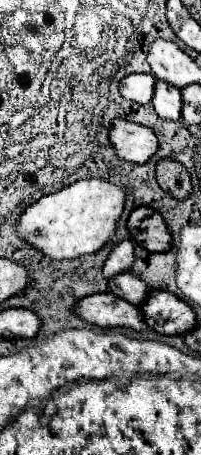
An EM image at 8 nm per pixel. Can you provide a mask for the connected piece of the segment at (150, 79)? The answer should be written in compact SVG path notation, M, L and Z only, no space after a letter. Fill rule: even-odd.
M129 74L121 80L119 92L123 98L137 102L137 104L149 104L155 94L155 76L153 74Z

